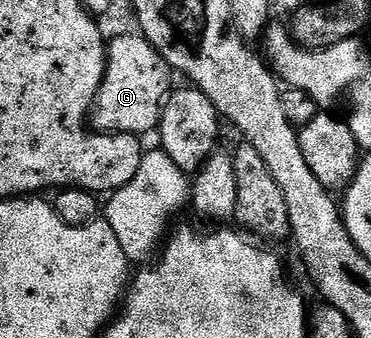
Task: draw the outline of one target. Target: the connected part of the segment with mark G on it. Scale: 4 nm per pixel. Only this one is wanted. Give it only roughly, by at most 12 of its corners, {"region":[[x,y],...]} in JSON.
{"region":[[140,33],[107,43],[97,133],[156,132],[166,65]]}

